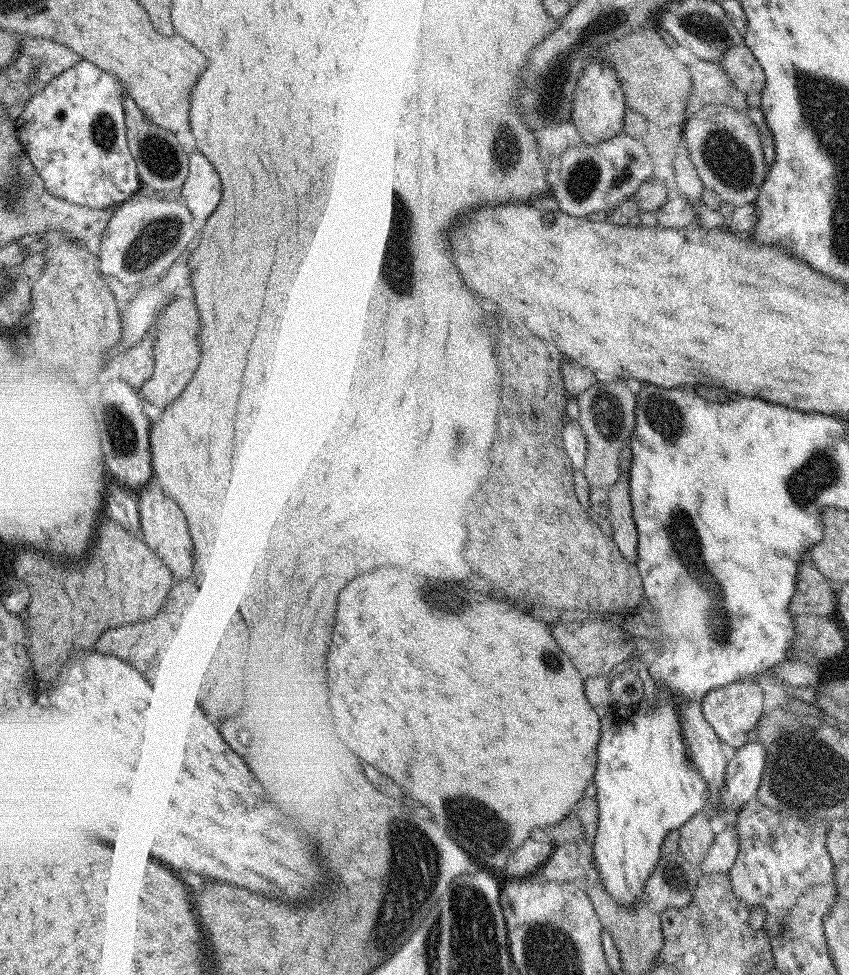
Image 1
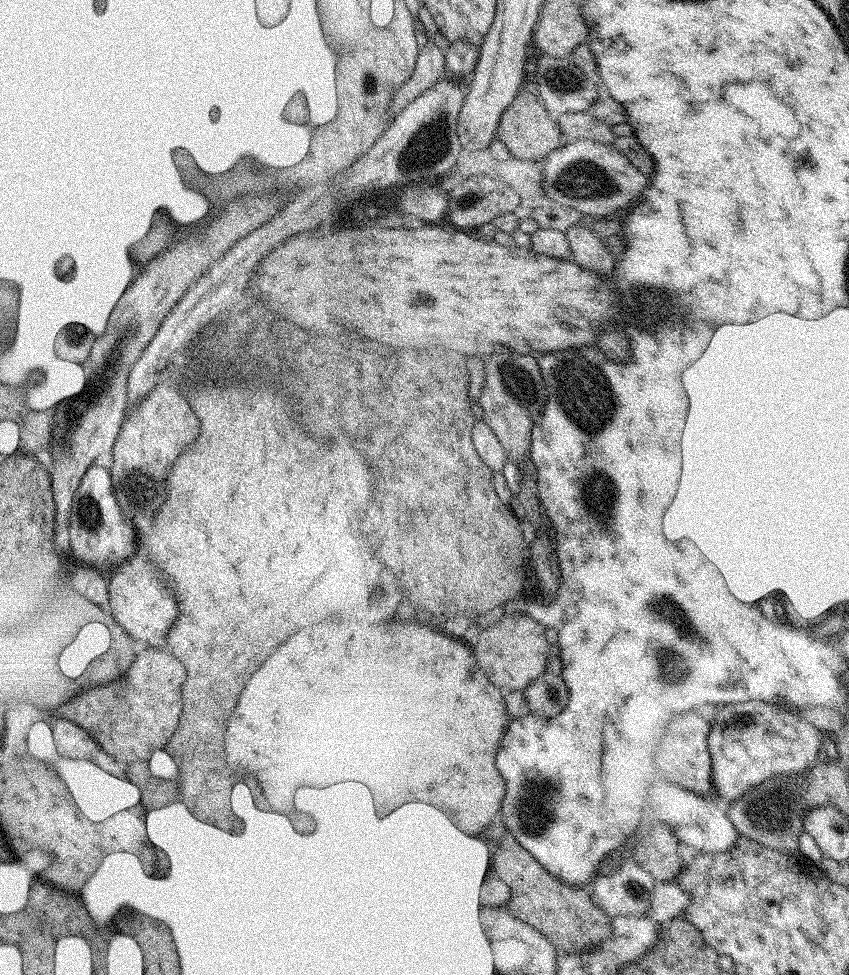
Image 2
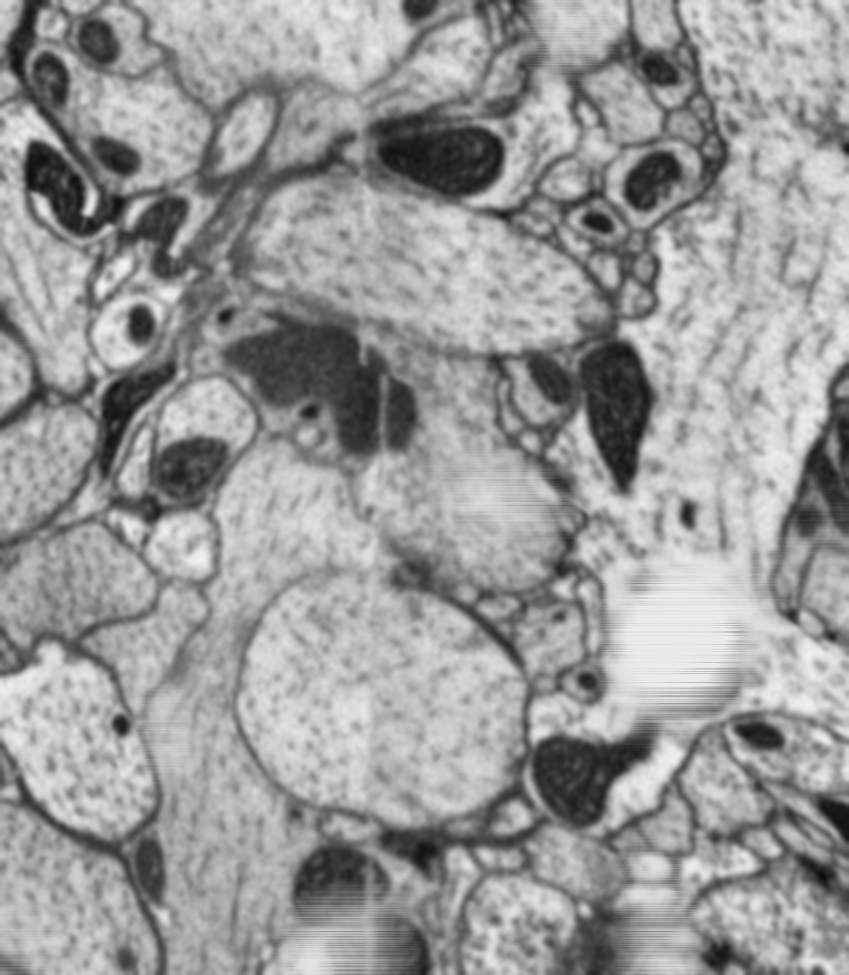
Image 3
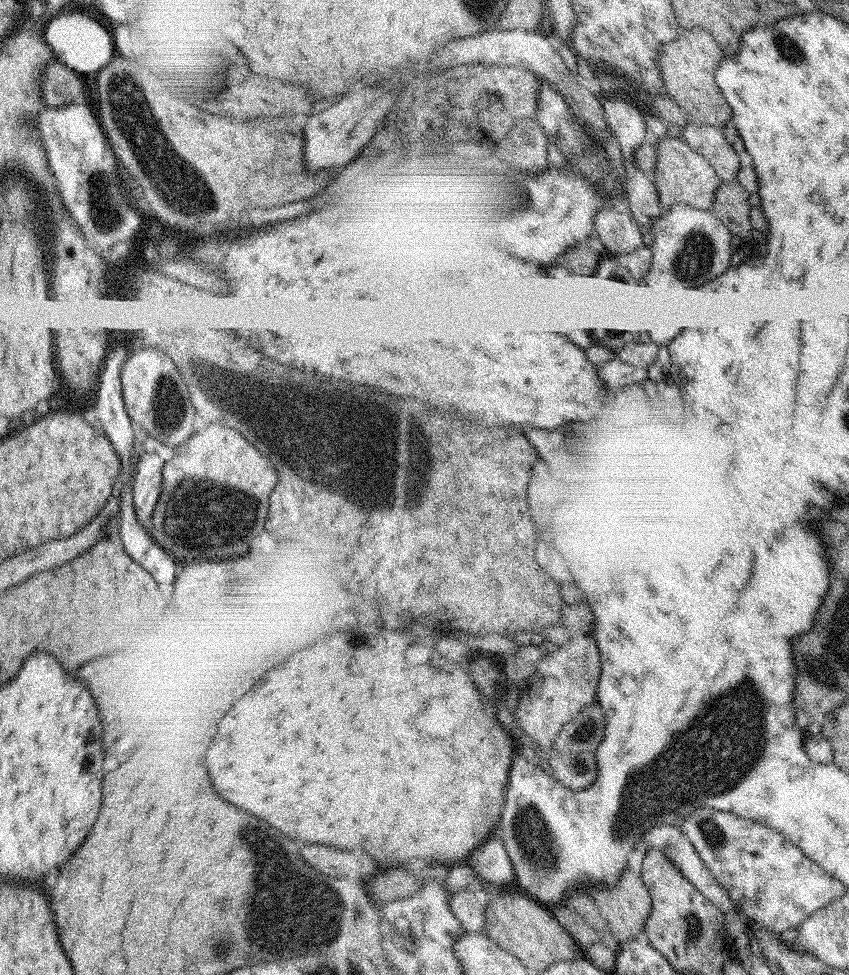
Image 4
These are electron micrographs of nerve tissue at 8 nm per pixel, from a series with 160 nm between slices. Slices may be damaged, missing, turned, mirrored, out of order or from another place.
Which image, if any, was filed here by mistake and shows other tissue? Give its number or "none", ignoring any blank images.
none

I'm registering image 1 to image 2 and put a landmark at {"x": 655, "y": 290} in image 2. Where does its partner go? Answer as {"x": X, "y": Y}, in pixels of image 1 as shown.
{"x": 728, "y": 290}

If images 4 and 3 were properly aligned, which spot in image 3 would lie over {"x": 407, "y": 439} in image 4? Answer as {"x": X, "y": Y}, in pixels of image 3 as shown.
{"x": 387, "y": 383}

